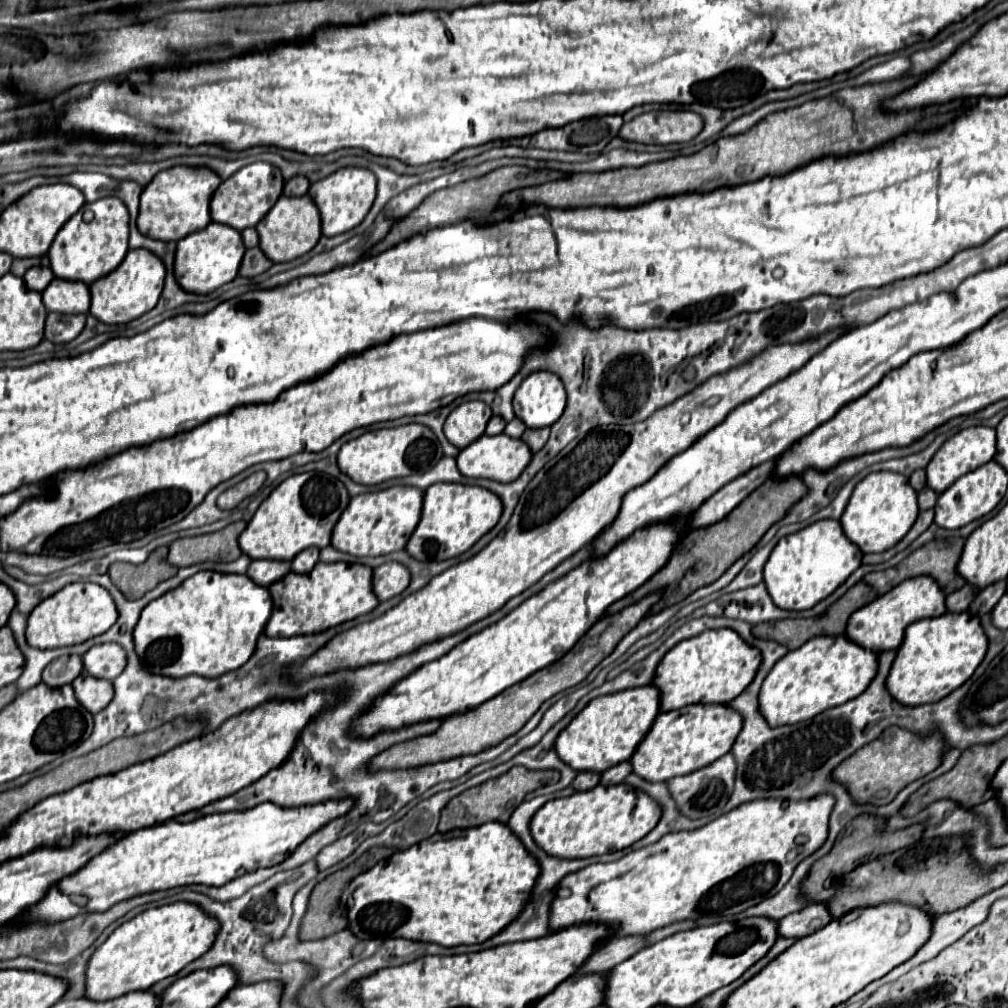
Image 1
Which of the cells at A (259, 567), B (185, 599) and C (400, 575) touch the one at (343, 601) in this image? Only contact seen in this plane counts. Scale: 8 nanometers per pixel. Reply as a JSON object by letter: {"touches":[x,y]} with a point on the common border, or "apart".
{"A":{"touches":[280,579]},"B":{"touches":[272,608]},"C":{"touches":[372,586]}}

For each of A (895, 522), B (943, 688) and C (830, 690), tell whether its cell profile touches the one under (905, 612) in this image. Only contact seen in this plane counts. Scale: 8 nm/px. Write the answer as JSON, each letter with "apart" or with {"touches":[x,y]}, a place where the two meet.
{"A":"apart","B":{"touches":[917,621]},"C":{"touches":[860,644]}}

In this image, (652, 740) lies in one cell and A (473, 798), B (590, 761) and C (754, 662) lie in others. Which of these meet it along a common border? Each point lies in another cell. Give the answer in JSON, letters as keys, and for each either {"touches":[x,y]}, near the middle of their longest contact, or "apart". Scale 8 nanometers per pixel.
{"A":"apart","B":{"touches":[643,736]},"C":{"touches":[694,703]}}

